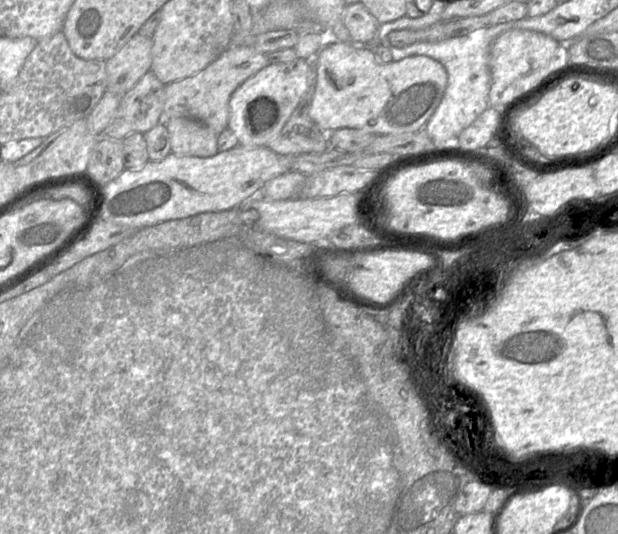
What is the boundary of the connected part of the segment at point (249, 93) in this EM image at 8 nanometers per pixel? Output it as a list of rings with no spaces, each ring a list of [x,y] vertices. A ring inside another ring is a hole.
[[[297,58],[292,62],[269,64],[245,80],[229,100],[228,126],[237,137],[239,146],[266,146],[282,130],[309,87],[310,60]]]

